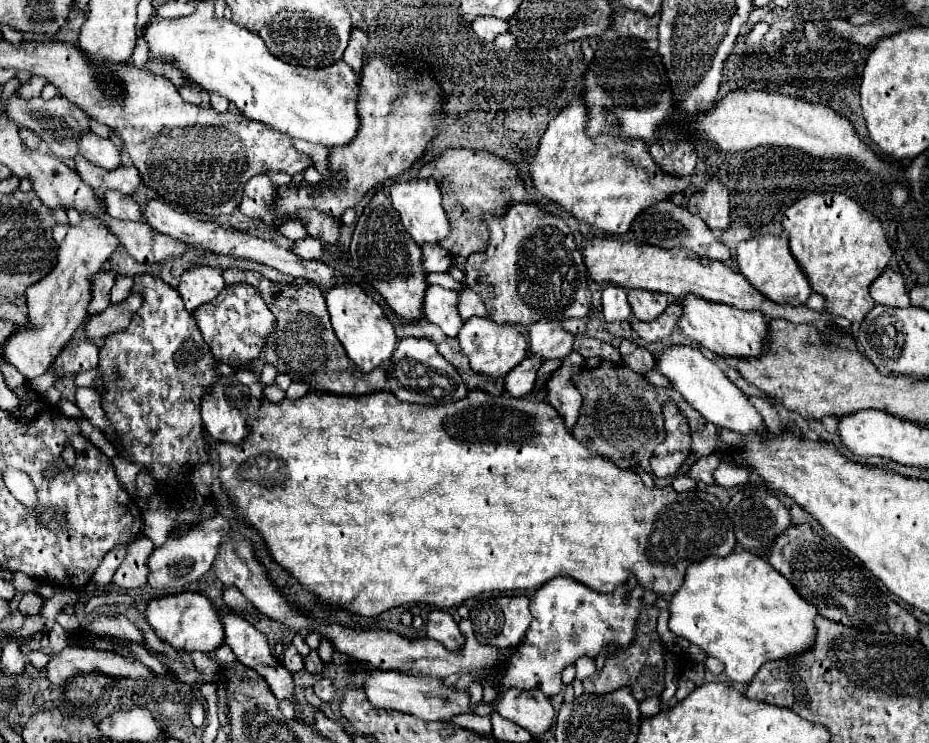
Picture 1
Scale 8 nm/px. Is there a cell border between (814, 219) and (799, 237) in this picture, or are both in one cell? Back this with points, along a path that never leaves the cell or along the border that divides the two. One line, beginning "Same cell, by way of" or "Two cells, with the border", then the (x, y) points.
Same cell, by way of (806, 226)

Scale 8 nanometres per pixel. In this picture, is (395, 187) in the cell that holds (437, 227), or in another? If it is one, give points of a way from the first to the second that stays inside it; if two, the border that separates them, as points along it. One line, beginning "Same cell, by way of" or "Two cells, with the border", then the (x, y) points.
Same cell, by way of (438, 221), (413, 209)

